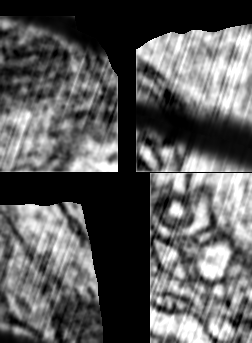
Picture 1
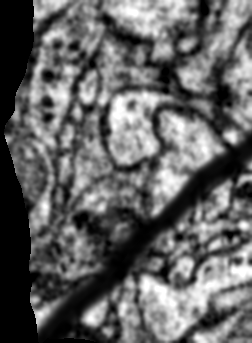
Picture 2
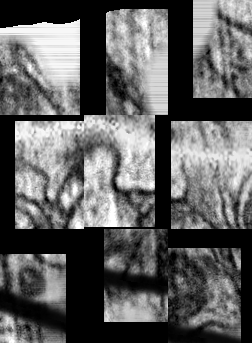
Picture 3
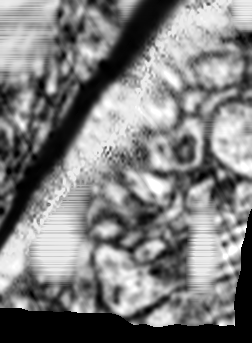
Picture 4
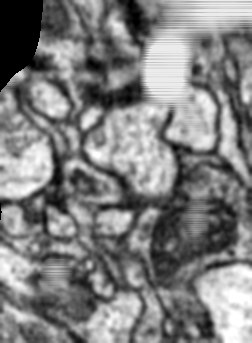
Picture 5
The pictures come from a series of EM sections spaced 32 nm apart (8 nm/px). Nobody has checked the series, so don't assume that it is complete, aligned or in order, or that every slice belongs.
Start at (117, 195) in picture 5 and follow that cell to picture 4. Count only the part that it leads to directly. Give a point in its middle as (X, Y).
(187, 150)

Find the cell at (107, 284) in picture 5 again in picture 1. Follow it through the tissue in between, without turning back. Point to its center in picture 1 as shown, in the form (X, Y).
(223, 331)

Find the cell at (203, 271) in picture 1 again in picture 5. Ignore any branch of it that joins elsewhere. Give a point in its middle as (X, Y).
(113, 222)

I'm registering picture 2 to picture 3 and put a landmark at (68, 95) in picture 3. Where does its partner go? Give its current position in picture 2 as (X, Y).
(222, 35)

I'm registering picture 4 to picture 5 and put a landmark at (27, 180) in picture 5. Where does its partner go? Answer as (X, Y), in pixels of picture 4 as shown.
(233, 154)

